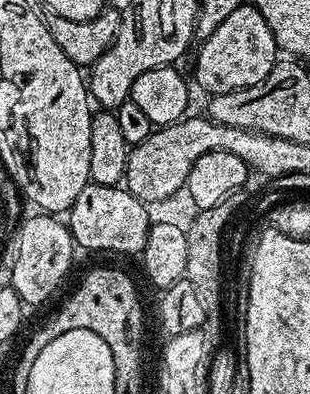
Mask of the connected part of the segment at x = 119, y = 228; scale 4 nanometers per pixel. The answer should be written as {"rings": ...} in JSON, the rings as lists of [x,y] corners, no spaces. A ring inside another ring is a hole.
{"rings":[[[90,182],[85,189],[81,189],[81,193],[77,193],[77,201],[73,201],[71,206],[71,235],[80,248],[88,247],[91,251],[120,251],[123,255],[138,256],[153,222],[152,216],[147,216],[147,211],[148,204],[122,186],[106,187]]]}

